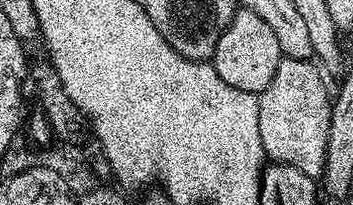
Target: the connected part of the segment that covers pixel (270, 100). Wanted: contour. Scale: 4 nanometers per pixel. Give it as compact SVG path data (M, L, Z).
M282 57L271 84L259 96L259 140L263 140L266 159L273 164L282 162L299 168L299 172L315 180L325 171L327 134L333 111L331 90L329 94L324 76L316 61Z

